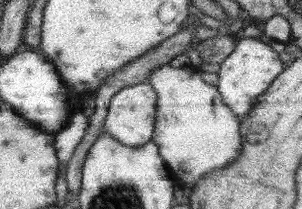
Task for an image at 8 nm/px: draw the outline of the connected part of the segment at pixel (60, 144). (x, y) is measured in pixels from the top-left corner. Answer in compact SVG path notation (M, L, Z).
M76 110L66 127L55 134L54 148L56 149L59 167L62 171L70 162L76 147L82 140L82 136L86 134L88 125L89 118L81 110Z

